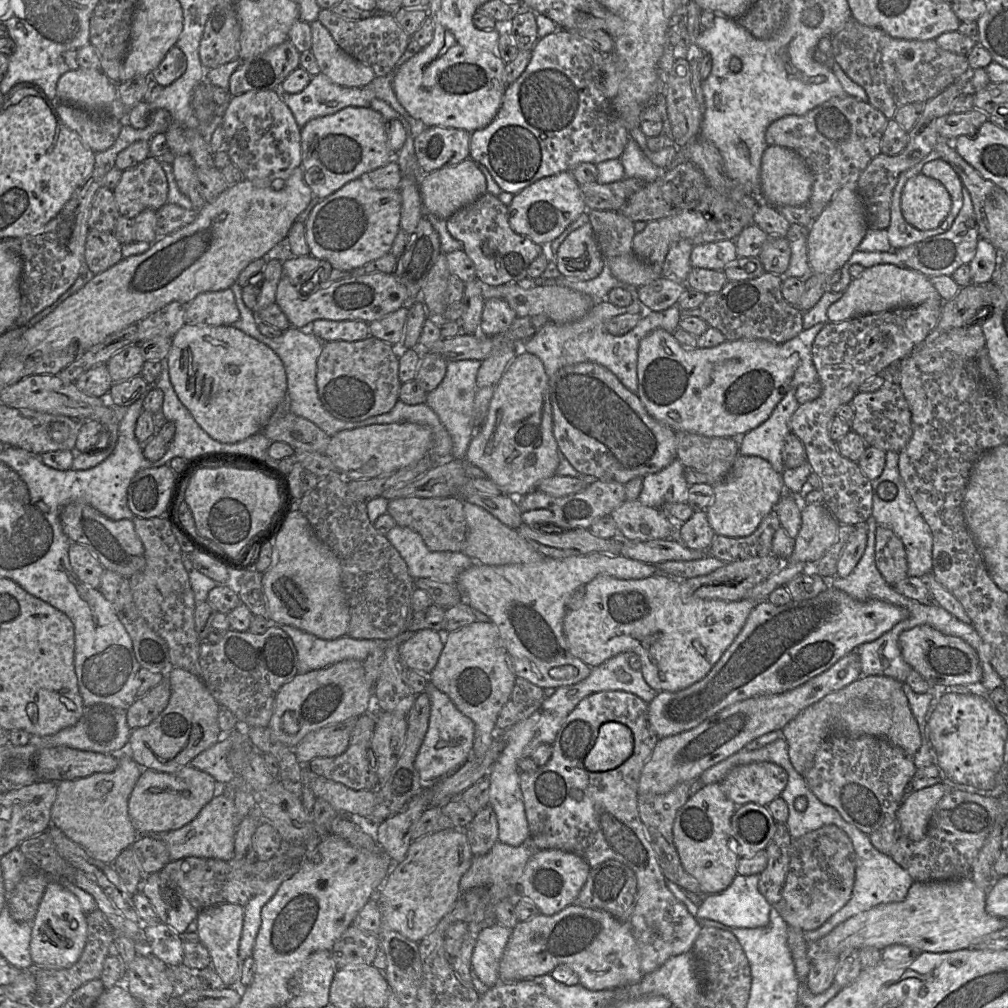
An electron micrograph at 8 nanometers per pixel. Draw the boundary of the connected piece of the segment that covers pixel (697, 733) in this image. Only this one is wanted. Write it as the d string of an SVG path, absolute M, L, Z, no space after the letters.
M855 651L840 658L828 670L792 690L775 695L763 695L736 702L698 726L664 738L659 738L643 767L638 794L663 794L683 782L692 782L708 768L743 749L747 743L772 731L781 731L800 712L827 694L838 691L861 674L859 655Z

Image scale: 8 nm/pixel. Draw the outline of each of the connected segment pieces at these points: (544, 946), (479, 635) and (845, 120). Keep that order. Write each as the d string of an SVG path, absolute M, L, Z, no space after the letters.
M573 903L554 915L538 915L519 921L512 929L499 966L499 982L518 982L550 974L558 965L569 966L578 976L579 984L592 991L626 987L638 983L643 974L640 970L638 948L629 922L620 921L610 913L585 908Z
M477 620L444 635L443 650L428 675L428 681L449 696L459 711L474 722L474 744L470 758L480 758L496 739L498 715L515 685L517 676L513 671L512 657L492 621Z
M834 97L804 115L788 115L771 123L765 134L768 145L795 151L813 176L812 193L806 207L817 219L833 195L846 185L856 185L861 173L881 153L880 143L888 119L869 102L855 97Z

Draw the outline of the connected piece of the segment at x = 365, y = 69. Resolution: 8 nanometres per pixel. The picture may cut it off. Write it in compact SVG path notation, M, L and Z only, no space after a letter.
M313 21L310 27L310 50L321 73L332 82L344 87L363 87L376 77L371 67L342 50L321 22Z

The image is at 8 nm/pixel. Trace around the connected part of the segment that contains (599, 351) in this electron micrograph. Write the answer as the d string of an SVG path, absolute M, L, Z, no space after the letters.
M607 300L596 301L590 312L580 320L564 325L548 322L531 338L522 342L520 350L536 355L542 361L549 377L567 365L595 362L615 374L628 390L637 393L637 363L640 341L656 329L664 329L673 334L679 328L681 310L678 305L673 305L664 311L646 311L638 324L624 335L614 336L606 331L604 325L607 320L630 313L629 311L630 305L618 307Z

